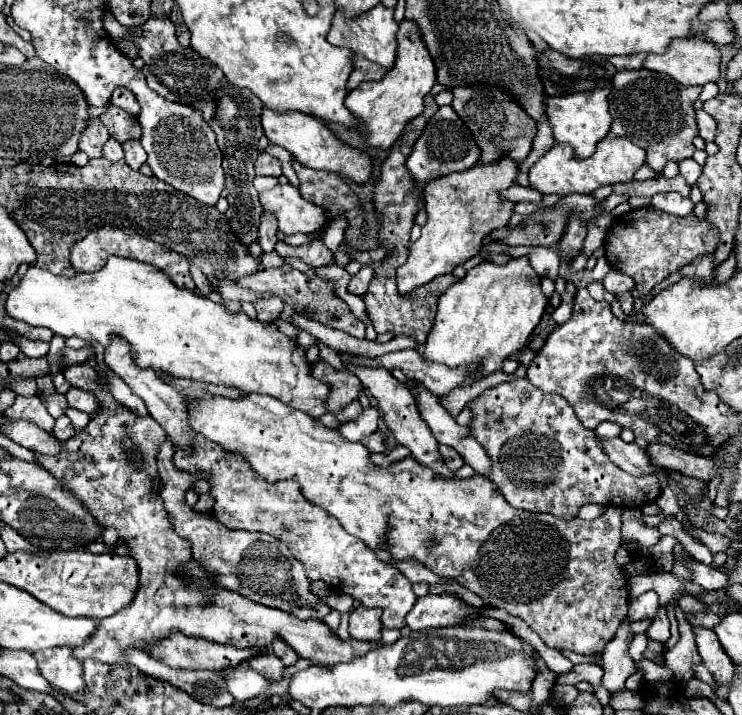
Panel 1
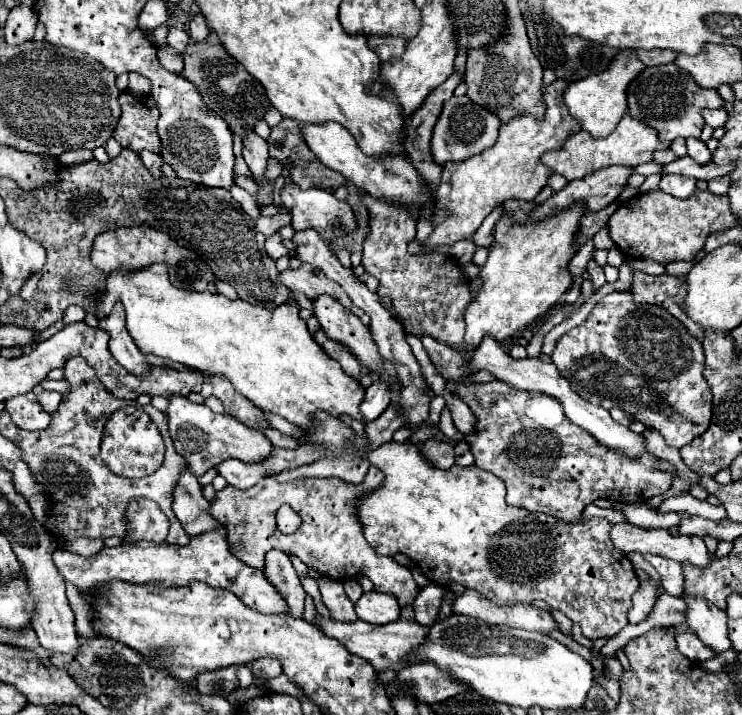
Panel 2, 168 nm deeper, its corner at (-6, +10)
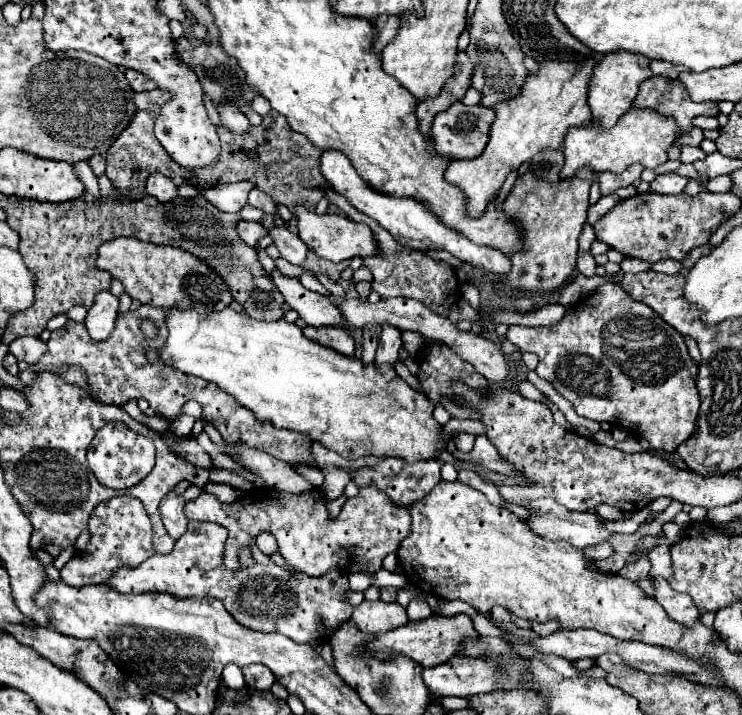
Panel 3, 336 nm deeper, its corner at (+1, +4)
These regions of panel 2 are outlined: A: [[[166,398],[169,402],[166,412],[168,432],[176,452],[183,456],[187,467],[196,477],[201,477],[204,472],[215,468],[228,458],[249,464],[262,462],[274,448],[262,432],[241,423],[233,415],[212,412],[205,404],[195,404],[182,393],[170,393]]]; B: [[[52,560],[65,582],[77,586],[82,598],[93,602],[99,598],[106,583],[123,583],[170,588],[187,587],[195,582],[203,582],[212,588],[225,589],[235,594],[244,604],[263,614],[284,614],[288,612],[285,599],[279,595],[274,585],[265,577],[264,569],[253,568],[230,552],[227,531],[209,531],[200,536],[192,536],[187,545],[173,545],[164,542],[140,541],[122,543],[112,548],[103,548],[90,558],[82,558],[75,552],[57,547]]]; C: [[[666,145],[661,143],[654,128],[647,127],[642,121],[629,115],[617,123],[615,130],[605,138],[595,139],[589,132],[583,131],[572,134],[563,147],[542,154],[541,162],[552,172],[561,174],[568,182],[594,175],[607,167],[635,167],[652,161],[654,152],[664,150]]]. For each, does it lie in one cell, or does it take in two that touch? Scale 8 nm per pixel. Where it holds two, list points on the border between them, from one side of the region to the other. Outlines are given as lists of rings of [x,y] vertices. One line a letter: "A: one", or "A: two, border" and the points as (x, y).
A: one
B: one
C: one

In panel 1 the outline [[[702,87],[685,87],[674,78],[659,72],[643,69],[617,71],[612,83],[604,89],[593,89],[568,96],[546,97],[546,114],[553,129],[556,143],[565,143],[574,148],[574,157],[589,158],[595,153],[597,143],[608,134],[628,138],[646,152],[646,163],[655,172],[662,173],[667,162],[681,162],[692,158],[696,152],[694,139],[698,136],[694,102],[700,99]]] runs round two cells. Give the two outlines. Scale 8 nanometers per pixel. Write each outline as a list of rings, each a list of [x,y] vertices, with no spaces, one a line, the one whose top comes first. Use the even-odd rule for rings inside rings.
[[[643,69],[617,71],[608,96],[613,122],[612,136],[628,138],[646,152],[646,163],[662,173],[667,162],[681,162],[696,152],[694,139],[698,136],[694,102],[700,99],[702,87],[685,87],[674,78]]]
[[[612,85],[604,89],[593,89],[568,96],[546,97],[546,114],[553,129],[556,143],[565,143],[574,148],[574,157],[589,158],[595,153],[597,143],[610,134],[612,116],[610,114],[608,96]]]

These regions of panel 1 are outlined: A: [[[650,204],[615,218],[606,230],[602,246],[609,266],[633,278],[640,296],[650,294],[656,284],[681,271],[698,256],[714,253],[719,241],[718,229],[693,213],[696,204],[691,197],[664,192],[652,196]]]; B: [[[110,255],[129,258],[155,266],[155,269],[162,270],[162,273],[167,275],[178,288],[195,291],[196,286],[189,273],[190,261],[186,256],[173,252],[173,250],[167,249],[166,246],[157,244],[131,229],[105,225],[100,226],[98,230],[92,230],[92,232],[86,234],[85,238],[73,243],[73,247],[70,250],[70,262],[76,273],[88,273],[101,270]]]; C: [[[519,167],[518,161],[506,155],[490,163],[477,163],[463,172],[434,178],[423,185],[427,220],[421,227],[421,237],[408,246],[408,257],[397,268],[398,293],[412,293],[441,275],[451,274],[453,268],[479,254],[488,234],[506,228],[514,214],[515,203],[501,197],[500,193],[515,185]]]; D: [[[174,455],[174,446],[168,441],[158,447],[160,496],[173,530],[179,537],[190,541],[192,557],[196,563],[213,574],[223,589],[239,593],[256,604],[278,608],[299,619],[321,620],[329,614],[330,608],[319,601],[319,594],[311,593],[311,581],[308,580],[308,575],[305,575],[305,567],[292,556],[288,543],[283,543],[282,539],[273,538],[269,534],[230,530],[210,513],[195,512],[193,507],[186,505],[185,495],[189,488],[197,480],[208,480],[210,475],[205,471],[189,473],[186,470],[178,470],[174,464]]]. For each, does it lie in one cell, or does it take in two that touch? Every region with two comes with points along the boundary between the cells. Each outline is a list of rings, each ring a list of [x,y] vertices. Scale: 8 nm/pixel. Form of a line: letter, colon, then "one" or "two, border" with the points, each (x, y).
A: two, border (651, 205), (677, 216), (692, 213)
B: one
C: one
D: one

